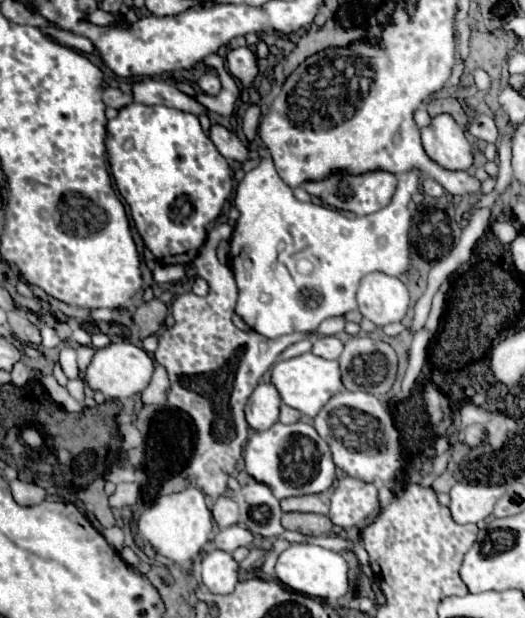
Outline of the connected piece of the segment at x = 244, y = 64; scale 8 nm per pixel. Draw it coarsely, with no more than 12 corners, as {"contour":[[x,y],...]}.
{"contour":[[249,47],[227,55],[227,67],[245,87],[257,75],[257,59]]}

